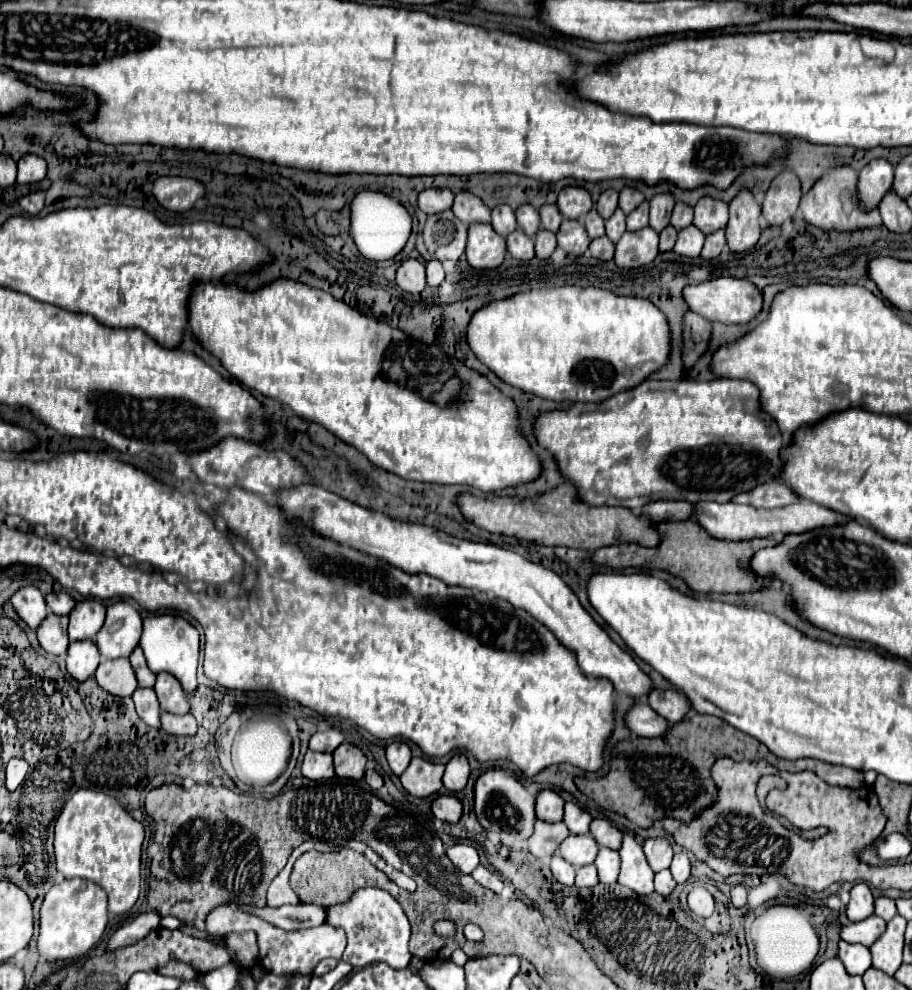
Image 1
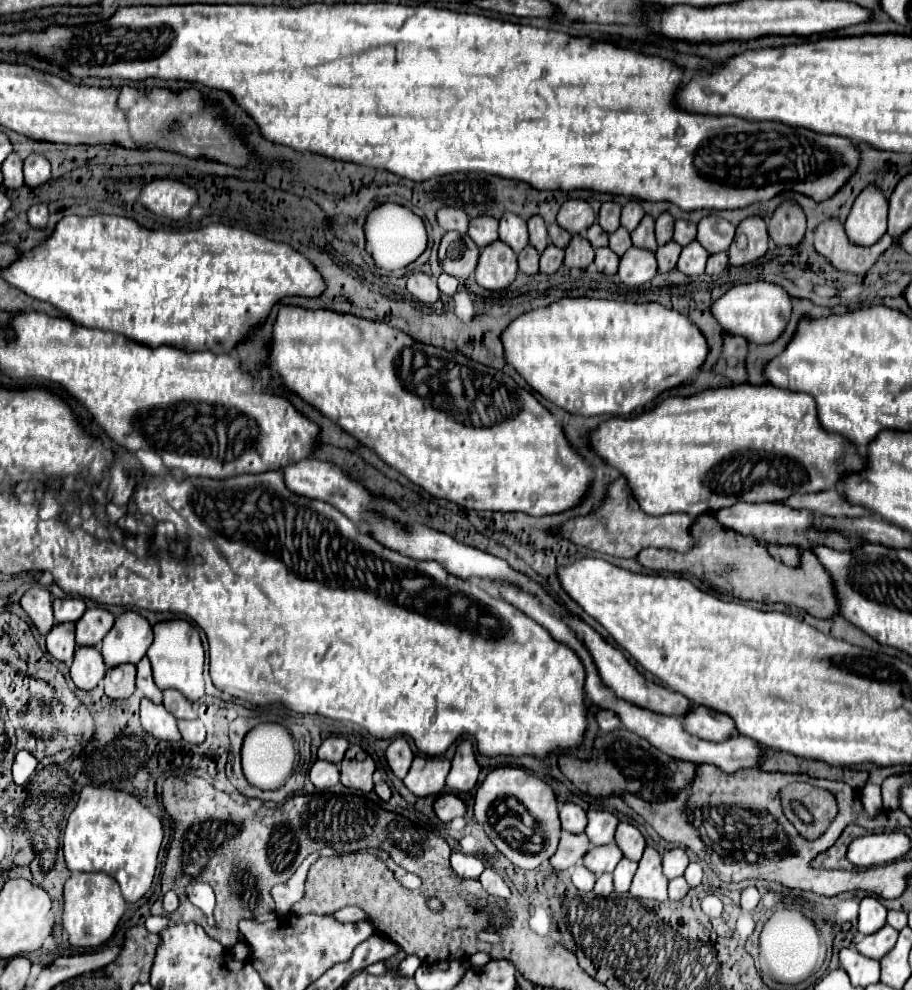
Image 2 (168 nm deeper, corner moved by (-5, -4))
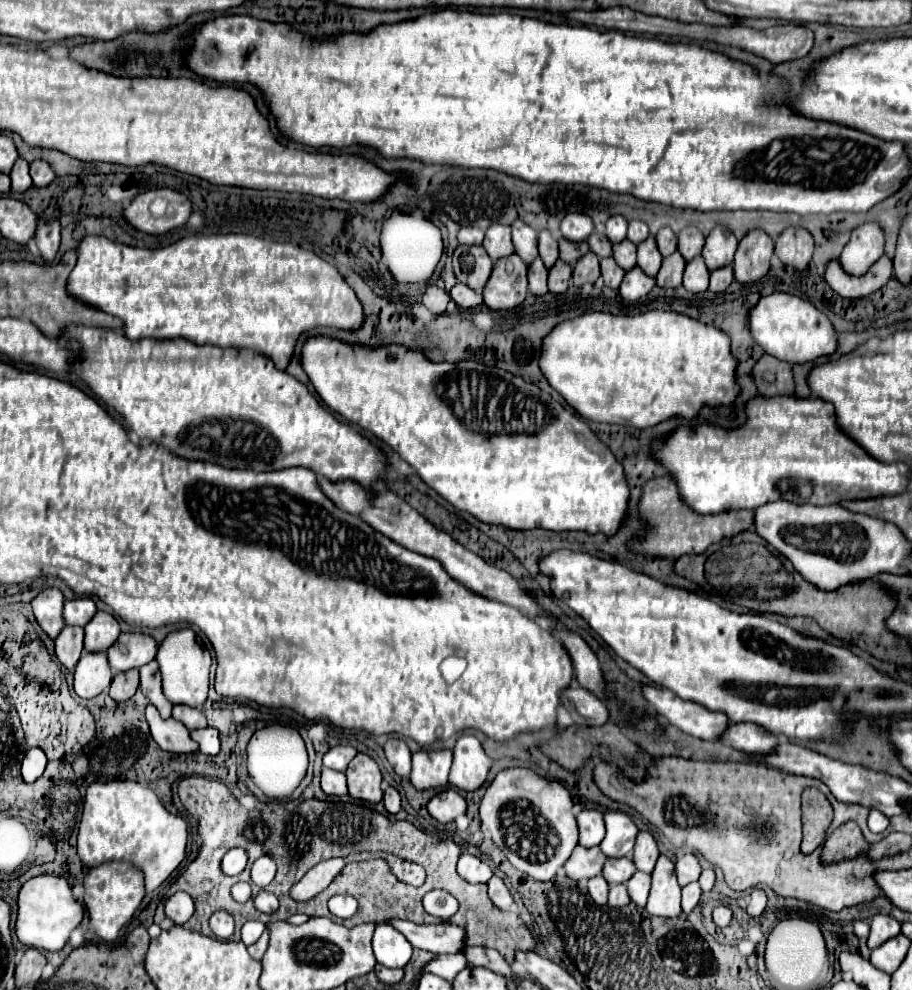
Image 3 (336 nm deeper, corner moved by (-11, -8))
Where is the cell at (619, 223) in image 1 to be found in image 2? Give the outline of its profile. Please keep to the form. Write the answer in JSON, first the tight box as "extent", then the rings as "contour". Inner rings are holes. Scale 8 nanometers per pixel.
{"extent":[609,227,631,257],"contour":[[[619,227],[615,233],[609,235],[609,247],[613,249],[613,253],[617,253],[619,257],[625,255],[625,251],[631,247],[631,237],[629,237],[629,231]]]}

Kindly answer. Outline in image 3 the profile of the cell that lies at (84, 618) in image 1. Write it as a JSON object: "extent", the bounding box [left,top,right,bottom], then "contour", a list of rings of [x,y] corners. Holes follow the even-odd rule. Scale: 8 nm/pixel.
{"extent":[85,611,121,651],"contour":[[[97,611],[93,621],[85,625],[85,649],[87,651],[105,651],[109,649],[121,633],[117,619],[111,613]]]}

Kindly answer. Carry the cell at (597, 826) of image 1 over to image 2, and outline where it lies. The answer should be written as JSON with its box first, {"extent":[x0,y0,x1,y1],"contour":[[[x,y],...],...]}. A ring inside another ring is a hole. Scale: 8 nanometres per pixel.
{"extent":[615,823,645,861],"contour":[[[619,823],[619,829],[615,833],[615,843],[629,861],[639,861],[643,857],[645,837],[637,827],[629,823]]]}

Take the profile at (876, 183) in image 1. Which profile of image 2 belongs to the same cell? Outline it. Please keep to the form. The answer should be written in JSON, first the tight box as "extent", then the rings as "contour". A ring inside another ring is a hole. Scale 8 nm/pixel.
{"extent":[845,187,887,247],"contour":[[[867,187],[853,203],[845,233],[853,245],[869,247],[887,231],[887,199],[881,189]]]}

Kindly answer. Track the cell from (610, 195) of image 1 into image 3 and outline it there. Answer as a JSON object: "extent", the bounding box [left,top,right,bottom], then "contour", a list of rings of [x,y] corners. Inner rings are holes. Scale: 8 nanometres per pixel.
{"extent":[607,215,627,243],"contour":[[[611,215],[607,221],[607,237],[611,243],[619,243],[627,237],[627,221],[623,215]]]}

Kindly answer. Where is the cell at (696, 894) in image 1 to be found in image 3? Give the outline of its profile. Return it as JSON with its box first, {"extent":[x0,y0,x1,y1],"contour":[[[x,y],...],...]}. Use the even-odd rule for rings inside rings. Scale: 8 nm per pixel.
{"extent":[713,905,731,927],"contour":[[[725,905],[715,907],[715,909],[713,909],[713,919],[715,919],[715,923],[721,925],[721,927],[729,925],[729,921],[731,921],[731,911],[729,911],[729,907],[725,907]]]}

